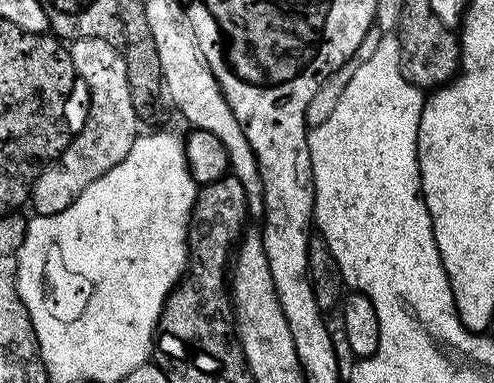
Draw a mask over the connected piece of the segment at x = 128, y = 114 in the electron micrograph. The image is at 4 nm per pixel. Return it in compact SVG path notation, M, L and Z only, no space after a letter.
M78 38L71 41L67 49L79 83L88 87L88 117L80 133L69 139L68 148L55 160L55 165L47 167L34 182L30 208L37 216L66 210L90 182L98 182L106 170L118 166L118 162L130 154L130 146L134 146L138 135L123 51L113 41L102 38Z

